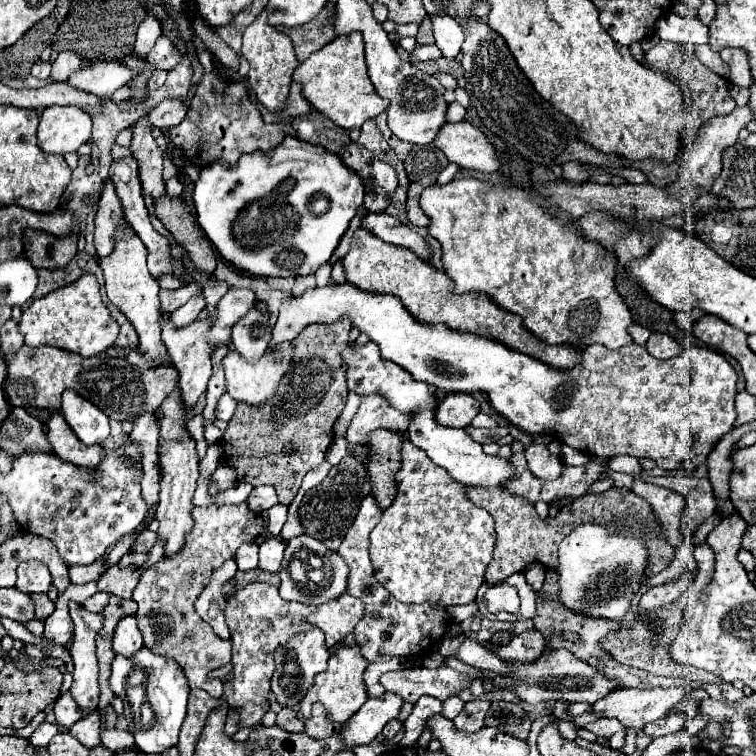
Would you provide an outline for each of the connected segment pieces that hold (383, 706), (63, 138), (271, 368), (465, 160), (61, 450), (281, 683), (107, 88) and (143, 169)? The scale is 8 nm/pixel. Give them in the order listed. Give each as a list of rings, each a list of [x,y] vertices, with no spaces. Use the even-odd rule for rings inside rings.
[[[384,693],[378,699],[368,699],[360,707],[360,711],[348,721],[348,727],[340,731],[340,737],[344,739],[344,749],[370,743],[378,733],[382,733],[388,721],[400,715],[402,705],[402,697],[392,693]]]
[[[74,105],[46,107],[38,125],[38,145],[44,153],[76,153],[90,139],[92,117]]]
[[[280,343],[274,349],[266,349],[266,353],[256,361],[256,363],[248,363],[240,353],[236,353],[234,349],[228,351],[228,355],[224,357],[224,371],[226,371],[226,391],[230,393],[232,399],[236,401],[244,401],[248,405],[260,405],[262,401],[270,399],[276,391],[276,385],[282,379],[282,373],[288,369],[292,361],[292,345],[290,343]]]
[[[468,121],[446,123],[434,145],[460,169],[476,169],[482,173],[494,173],[500,169],[494,145]]]
[[[52,413],[48,421],[48,439],[52,443],[54,453],[62,461],[68,461],[78,467],[98,467],[102,457],[106,455],[102,445],[82,445],[82,441],[78,441],[78,437],[70,429],[70,425],[66,425],[60,413]]]
[[[316,627],[306,633],[296,635],[284,647],[280,647],[276,653],[276,671],[272,677],[272,693],[276,701],[282,707],[298,705],[306,697],[310,685],[314,685],[314,677],[326,669],[328,657],[330,657],[330,651],[324,645],[324,633],[318,631]]]
[[[96,61],[74,73],[66,83],[74,89],[82,89],[100,97],[110,97],[116,89],[134,79],[136,71],[128,69],[120,61]]]
[[[142,115],[132,125],[132,129],[134,129],[134,137],[130,143],[130,151],[132,151],[132,157],[138,161],[142,191],[152,199],[164,197],[166,189],[162,179],[162,151],[150,133],[148,115]]]

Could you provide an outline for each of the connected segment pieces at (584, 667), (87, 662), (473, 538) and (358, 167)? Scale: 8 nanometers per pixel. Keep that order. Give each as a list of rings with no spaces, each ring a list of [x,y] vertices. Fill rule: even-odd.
[[[552,649],[550,653],[546,651],[534,663],[518,663],[518,669],[514,669],[514,673],[506,675],[506,677],[492,675],[492,673],[486,673],[486,675],[490,679],[494,679],[496,689],[516,691],[520,695],[520,699],[530,705],[536,705],[540,701],[558,701],[558,699],[594,703],[596,699],[606,697],[606,693],[622,689],[622,685],[618,685],[618,681],[610,681],[610,679],[602,677],[602,673],[598,673],[598,669],[576,659],[566,649]]]
[[[70,601],[70,617],[74,621],[74,639],[72,639],[72,645],[70,645],[70,655],[74,659],[74,683],[70,687],[70,693],[72,697],[76,699],[76,703],[80,705],[80,709],[84,711],[84,715],[96,711],[98,707],[98,695],[100,695],[100,689],[98,689],[98,657],[96,657],[96,635],[98,631],[102,629],[104,625],[104,615],[102,613],[90,613],[86,609],[82,609],[80,603],[76,601]]]
[[[406,437],[402,441],[402,469],[396,475],[398,497],[384,511],[380,523],[370,533],[370,559],[376,579],[402,603],[436,603],[442,607],[464,605],[476,599],[478,587],[484,583],[484,571],[492,559],[496,531],[488,511],[472,505],[464,495],[464,485],[448,477],[446,469],[438,467],[428,455],[414,447]]]
[[[354,141],[342,149],[340,159],[348,169],[356,171],[362,177],[364,209],[382,213],[390,205],[390,199],[398,187],[396,171]]]

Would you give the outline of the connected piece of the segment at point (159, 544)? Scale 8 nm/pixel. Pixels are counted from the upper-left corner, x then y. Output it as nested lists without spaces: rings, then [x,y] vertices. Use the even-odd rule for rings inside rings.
[[[157,539],[152,547],[152,551],[150,551],[150,561],[144,565],[144,567],[140,567],[140,573],[146,569],[146,567],[150,567],[150,565],[154,565],[156,561],[160,561],[163,557],[163,547],[165,542],[163,540]]]

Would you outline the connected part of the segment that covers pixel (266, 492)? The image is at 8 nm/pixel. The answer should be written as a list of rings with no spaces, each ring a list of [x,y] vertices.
[[[254,487],[250,497],[246,499],[246,505],[254,513],[264,513],[270,507],[274,507],[276,503],[278,503],[278,497],[276,497],[276,489],[274,487]]]

